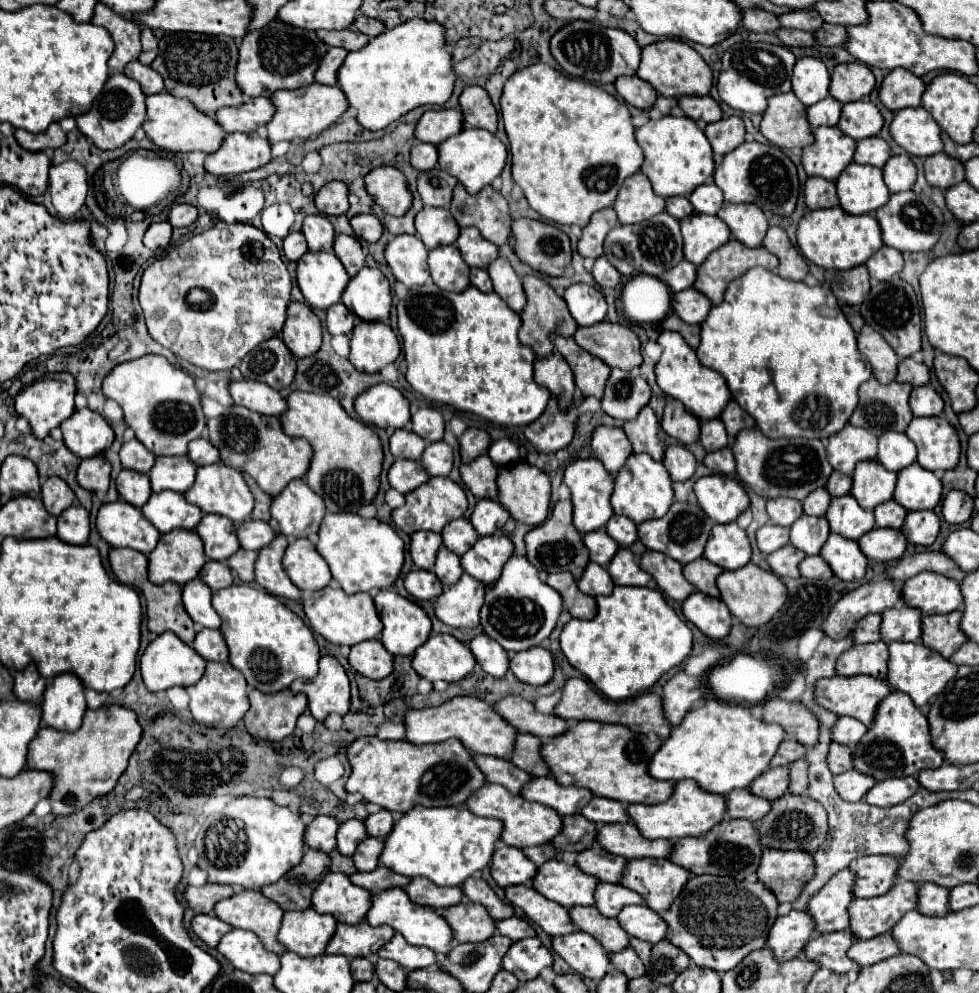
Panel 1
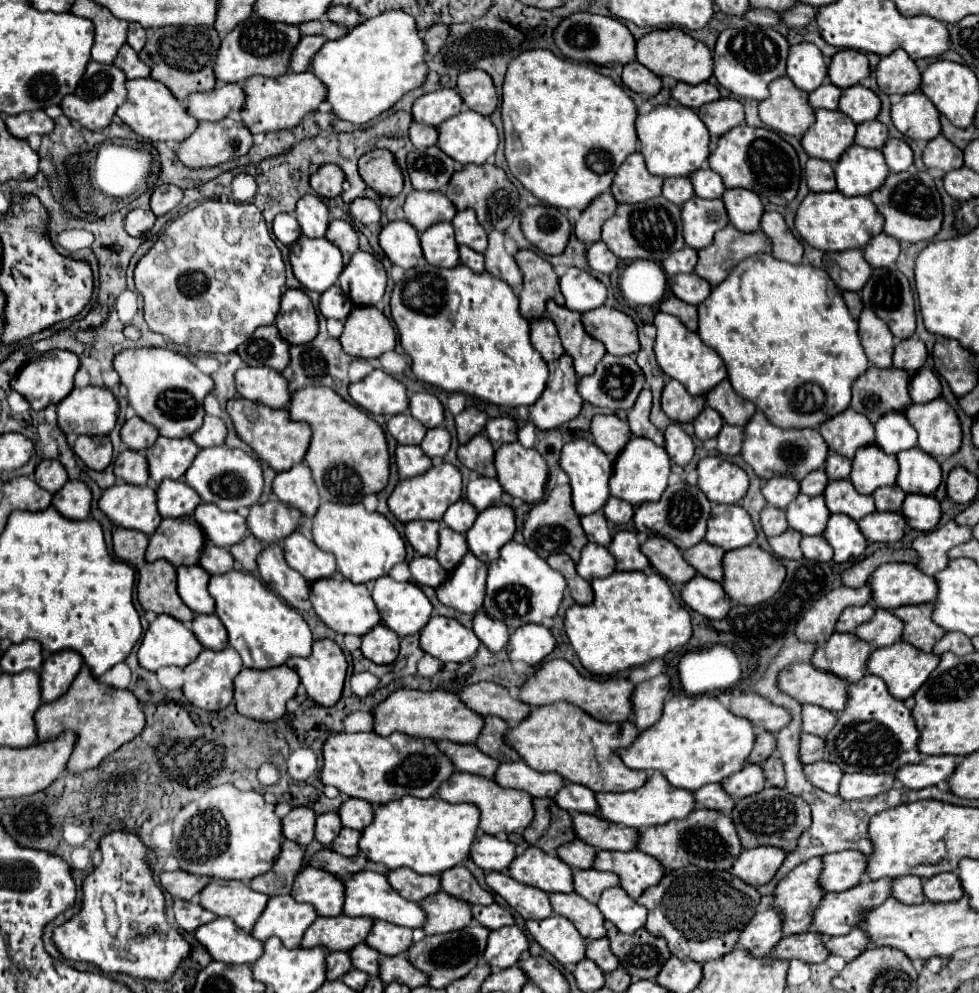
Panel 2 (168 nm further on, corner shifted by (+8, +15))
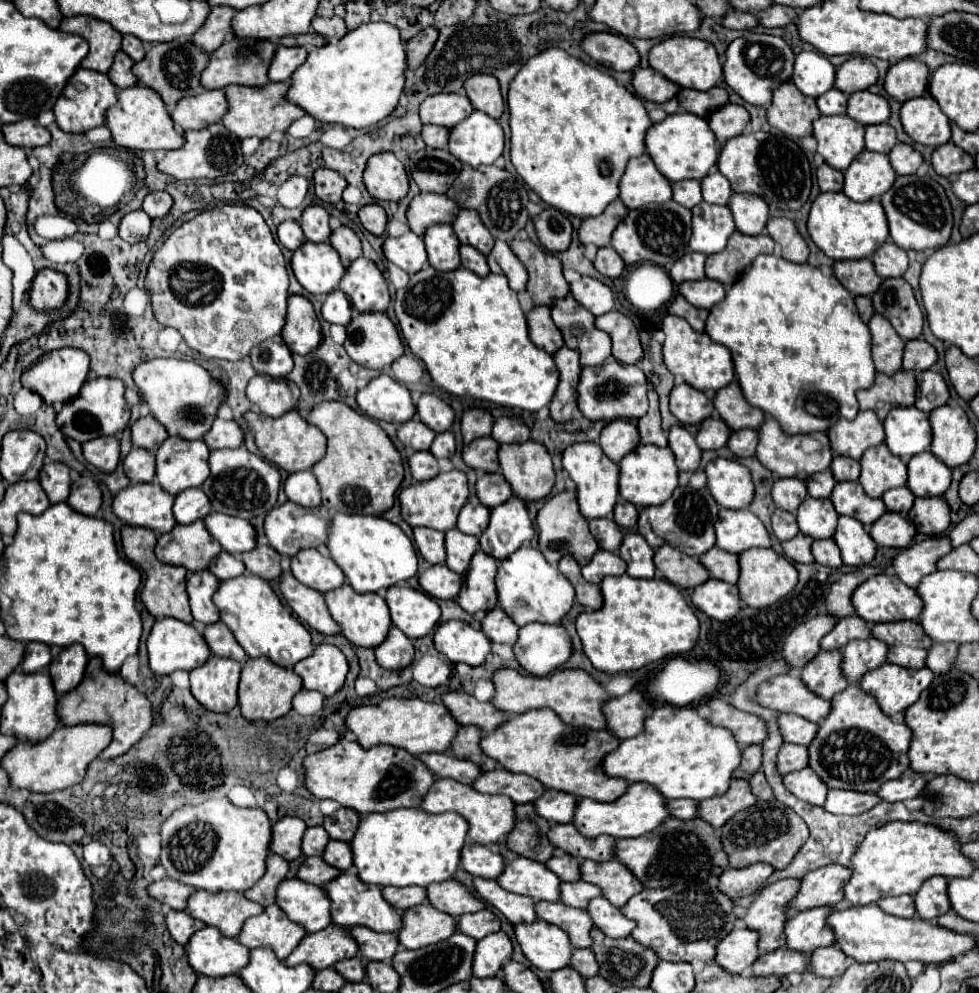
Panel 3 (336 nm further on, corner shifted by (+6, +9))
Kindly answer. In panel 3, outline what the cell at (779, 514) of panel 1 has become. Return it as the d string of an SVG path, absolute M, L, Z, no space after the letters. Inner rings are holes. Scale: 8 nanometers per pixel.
M778 478L772 486L772 500L780 510L796 512L806 498L806 484L798 478Z

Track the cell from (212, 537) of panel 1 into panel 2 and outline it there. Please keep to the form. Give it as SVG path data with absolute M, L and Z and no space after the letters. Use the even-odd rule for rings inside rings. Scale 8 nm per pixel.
M200 504L200 508L194 512L194 518L202 526L206 540L220 548L238 544L248 532L246 518L242 518L238 512L220 510L214 504Z

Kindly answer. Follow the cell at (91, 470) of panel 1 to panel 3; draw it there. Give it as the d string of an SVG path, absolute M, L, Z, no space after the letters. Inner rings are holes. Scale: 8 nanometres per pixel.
M100 436L82 444L86 462L96 466L102 472L114 472L120 460L120 446L114 436Z

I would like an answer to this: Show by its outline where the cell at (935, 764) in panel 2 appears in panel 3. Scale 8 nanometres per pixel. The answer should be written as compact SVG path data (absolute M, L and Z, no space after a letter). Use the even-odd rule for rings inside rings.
M910 772L906 776L900 776L900 778L894 778L886 784L882 784L878 794L886 802L902 802L908 798L920 796L920 792L926 788L926 782L928 782L928 776Z

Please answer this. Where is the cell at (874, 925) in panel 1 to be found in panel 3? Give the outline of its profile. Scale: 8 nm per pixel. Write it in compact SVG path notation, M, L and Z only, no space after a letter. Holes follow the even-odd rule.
M820 906L814 910L792 914L786 922L786 946L798 952L814 952L820 946L834 944L834 934L830 934L830 926L826 926L826 914L836 910L834 906Z

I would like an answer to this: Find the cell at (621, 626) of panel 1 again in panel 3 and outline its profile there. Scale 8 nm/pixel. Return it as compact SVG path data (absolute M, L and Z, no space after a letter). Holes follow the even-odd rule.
M628 574L608 576L602 580L600 590L604 594L602 608L576 618L584 654L596 670L606 674L638 670L662 658L688 652L696 644L698 618L680 590L668 580L636 580Z

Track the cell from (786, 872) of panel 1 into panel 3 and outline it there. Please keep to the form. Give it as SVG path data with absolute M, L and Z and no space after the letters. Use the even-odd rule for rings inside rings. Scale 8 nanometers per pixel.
M764 862L746 866L746 868L728 868L722 872L718 888L724 894L728 894L732 900L750 896L750 894L756 894L762 888L762 884L766 884L772 872L774 868L766 866Z

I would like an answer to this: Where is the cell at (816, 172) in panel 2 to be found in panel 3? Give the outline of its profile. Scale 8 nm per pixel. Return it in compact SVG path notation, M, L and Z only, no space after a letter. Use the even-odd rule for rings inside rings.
M828 164L818 166L816 170L816 178L818 178L818 186L822 192L840 192L844 186L844 174L842 170L836 170Z

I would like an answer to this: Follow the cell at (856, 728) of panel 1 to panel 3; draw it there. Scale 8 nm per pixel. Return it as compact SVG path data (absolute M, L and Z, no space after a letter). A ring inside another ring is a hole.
M782 714L778 718L784 742L792 742L792 744L804 744L808 746L814 738L814 734L818 732L818 724L816 722L806 722L806 718L798 718L796 714Z

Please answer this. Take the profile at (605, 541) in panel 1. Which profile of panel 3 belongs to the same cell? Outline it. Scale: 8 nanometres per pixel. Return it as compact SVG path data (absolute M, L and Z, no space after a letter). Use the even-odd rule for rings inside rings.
M596 518L596 520L590 520L588 524L590 524L592 536L596 538L602 550L610 550L610 552L618 550L622 542L622 530L614 524L612 518Z

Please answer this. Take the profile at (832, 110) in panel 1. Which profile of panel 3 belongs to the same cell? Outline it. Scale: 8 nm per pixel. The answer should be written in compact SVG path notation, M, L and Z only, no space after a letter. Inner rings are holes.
M832 88L826 94L822 94L822 98L818 98L816 104L820 114L834 116L834 114L846 114L846 100L848 96L844 92L840 92L838 88Z

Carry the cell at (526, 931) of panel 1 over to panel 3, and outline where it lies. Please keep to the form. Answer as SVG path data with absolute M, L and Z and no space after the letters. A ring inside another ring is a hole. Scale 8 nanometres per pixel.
M480 910L474 914L462 914L458 918L458 930L480 940L488 934L494 934L500 930L500 920L490 910Z

